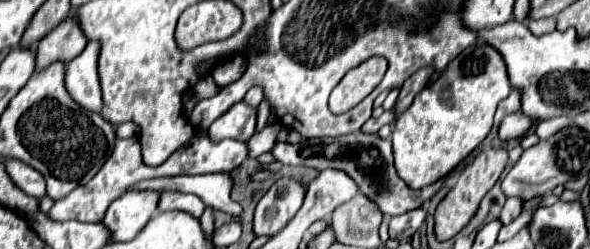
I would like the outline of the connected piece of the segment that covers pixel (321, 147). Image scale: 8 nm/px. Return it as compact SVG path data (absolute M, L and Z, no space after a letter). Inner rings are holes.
M358 131L358 133L350 133L350 135L342 135L342 137L312 139L312 145L308 145L308 141L300 143L300 145L276 143L272 149L272 155L282 165L304 165L304 167L312 167L312 169L332 167L332 169L340 169L340 171L348 173L356 181L360 193L364 193L370 201L374 201L382 215L396 217L396 215L422 207L422 203L426 201L426 197L424 197L426 191L408 189L408 185L396 175L394 159L392 159L392 143L386 139L380 139L378 135Z

